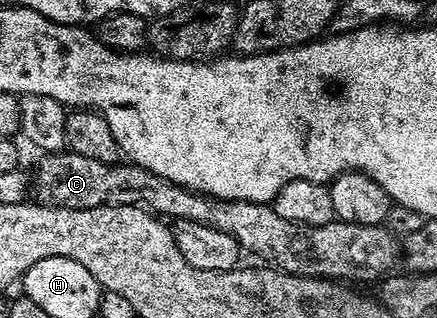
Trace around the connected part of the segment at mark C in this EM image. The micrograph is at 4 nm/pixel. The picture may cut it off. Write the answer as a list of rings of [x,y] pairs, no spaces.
[[[48,152],[41,158],[44,159],[36,166],[36,178],[34,174],[34,198],[36,194],[37,203],[75,210],[95,206],[142,206],[168,220],[194,220],[232,234],[236,243],[247,253],[249,250],[257,254],[261,263],[283,270],[285,274],[352,280],[348,278],[356,278],[359,274],[383,275],[402,258],[402,246],[397,235],[384,224],[371,226],[333,220],[307,226],[278,216],[269,203],[226,200],[198,194],[141,166],[90,160],[90,156],[78,156],[71,152]]]

